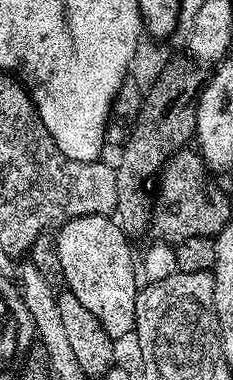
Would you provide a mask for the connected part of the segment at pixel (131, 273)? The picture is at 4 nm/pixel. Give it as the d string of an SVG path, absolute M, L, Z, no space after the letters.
M82 215L60 225L55 237L66 287L81 298L97 322L105 326L105 334L113 338L130 337L135 330L135 297L139 278L127 235L112 217Z

